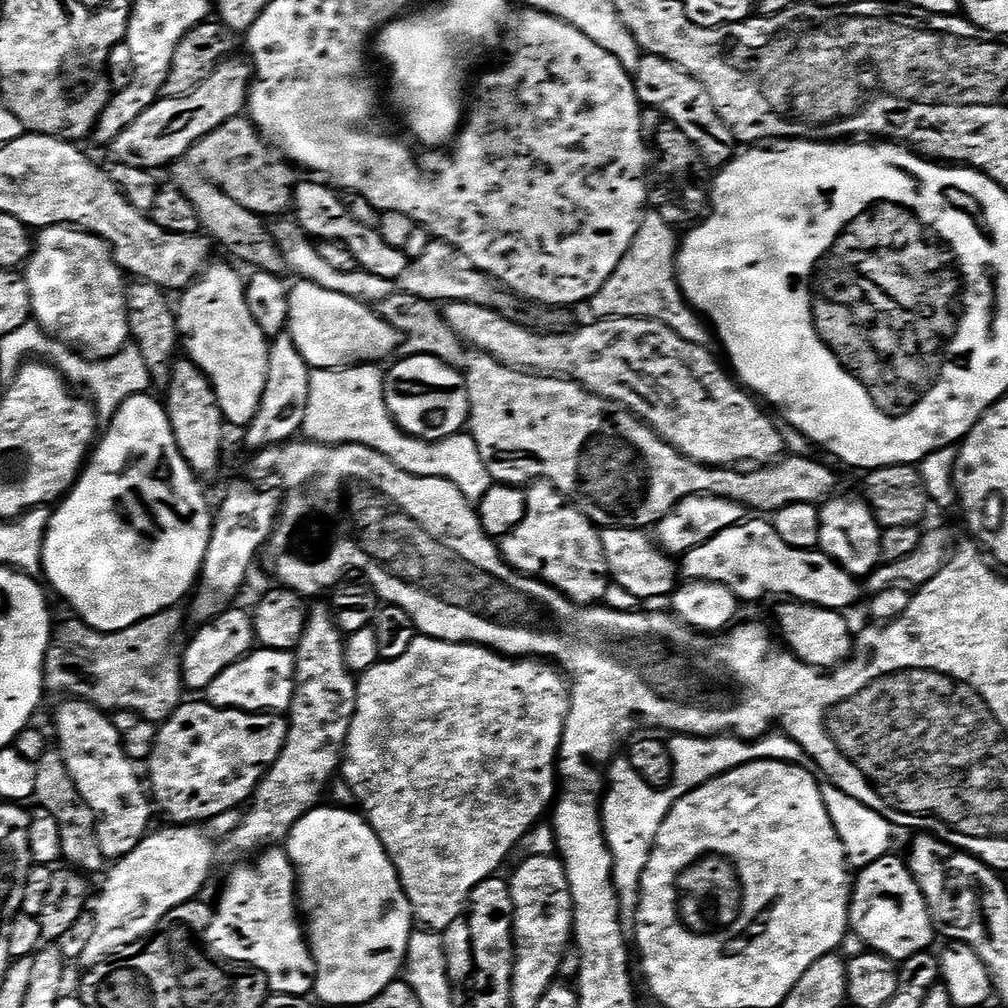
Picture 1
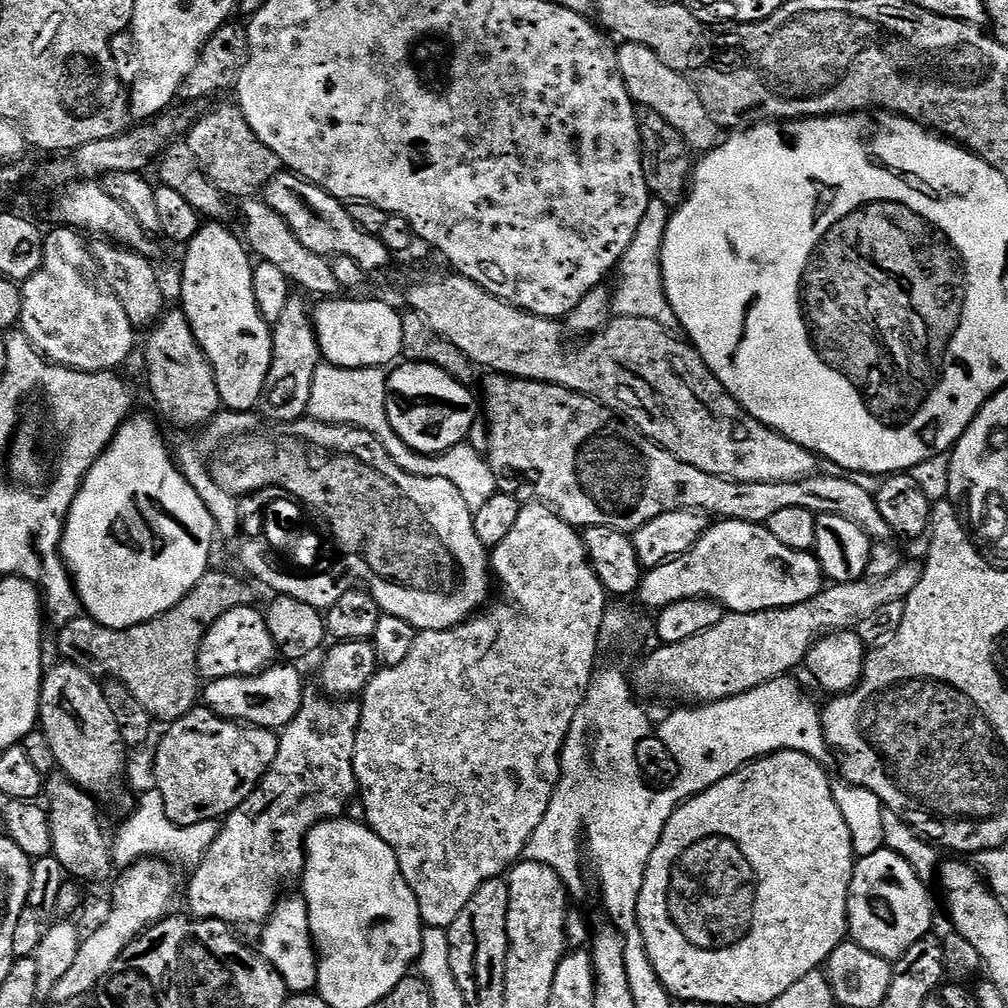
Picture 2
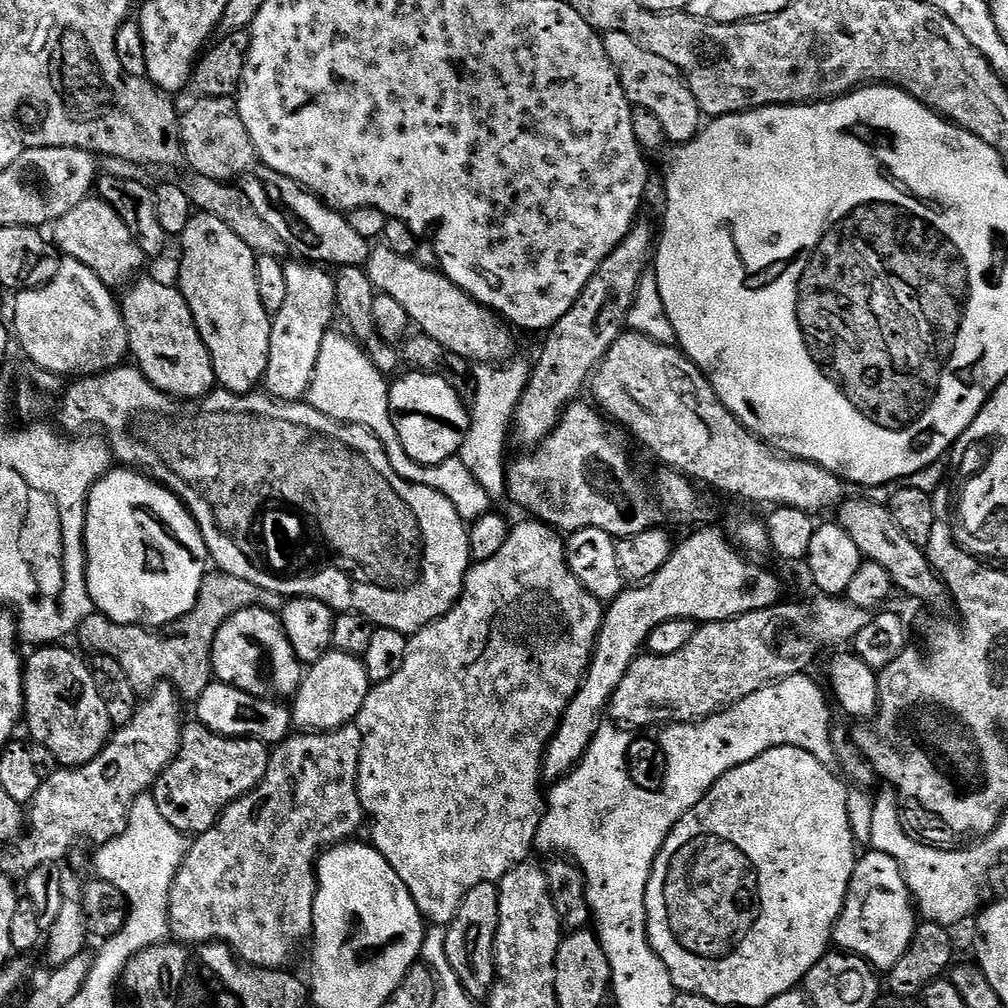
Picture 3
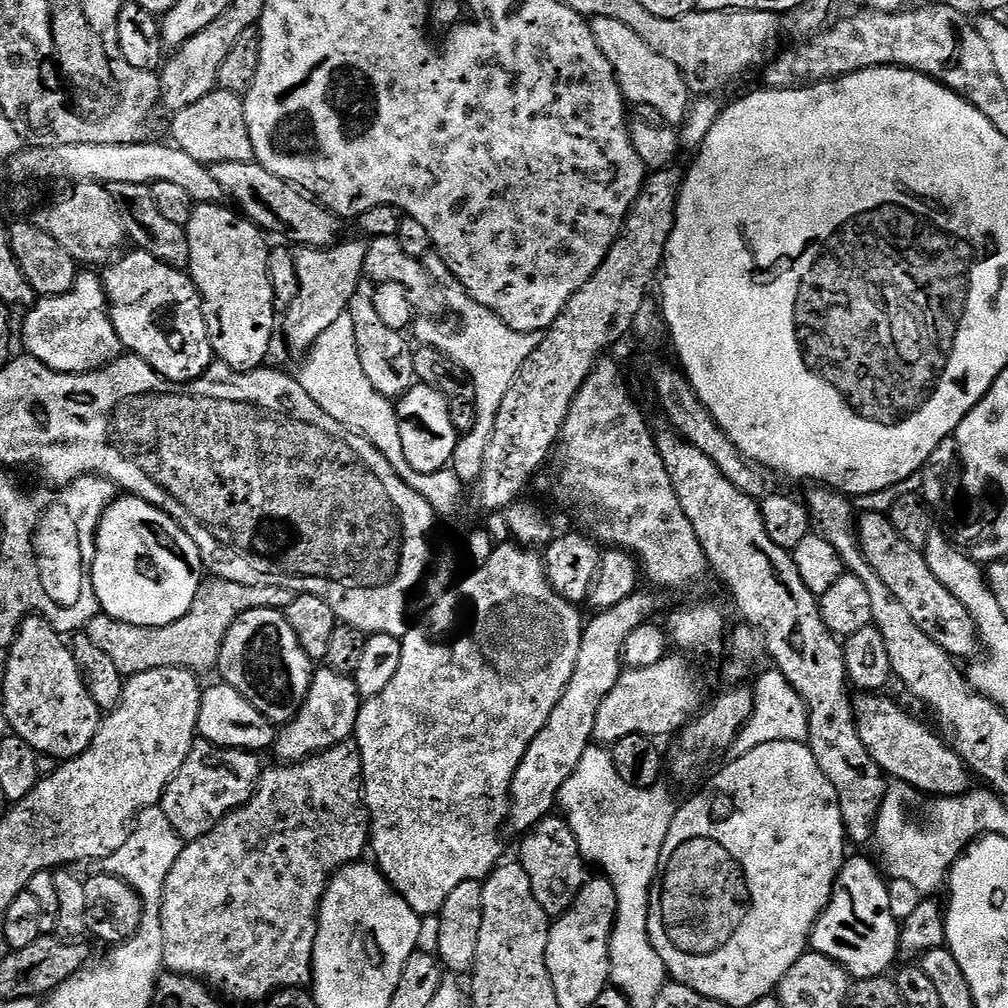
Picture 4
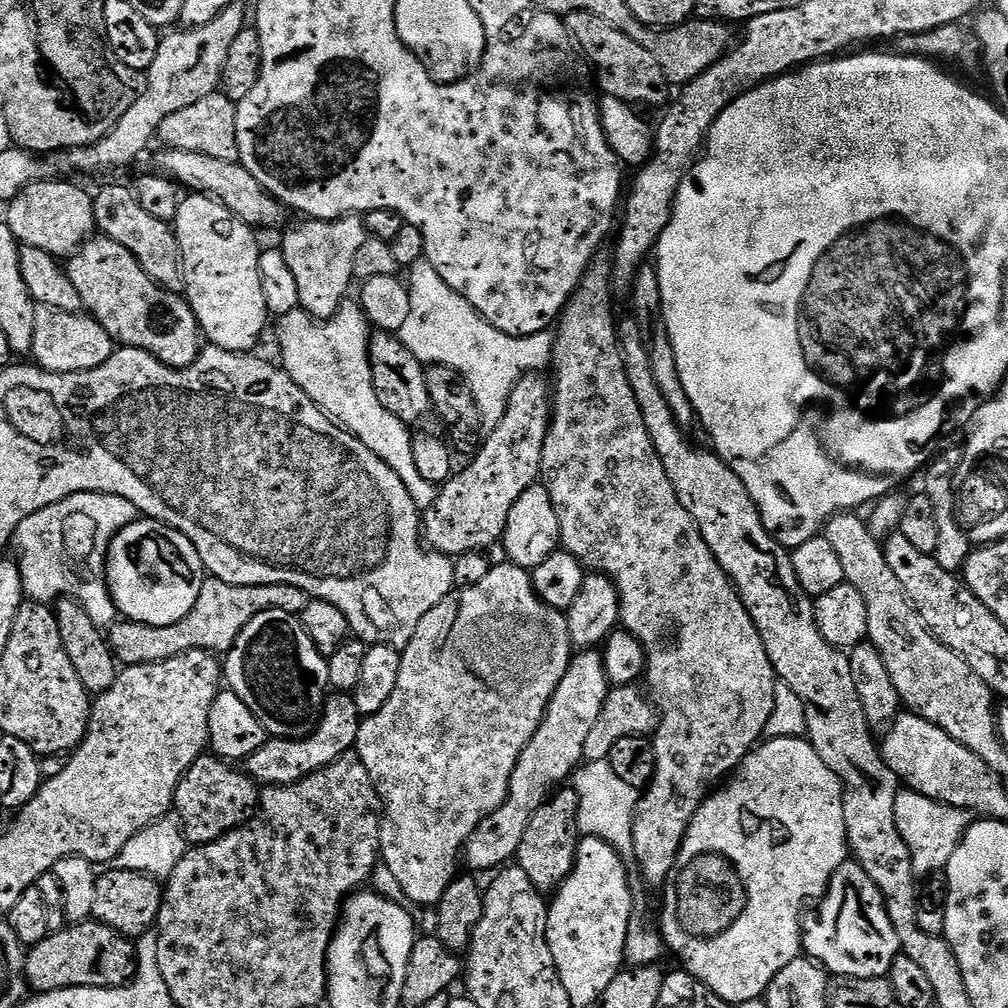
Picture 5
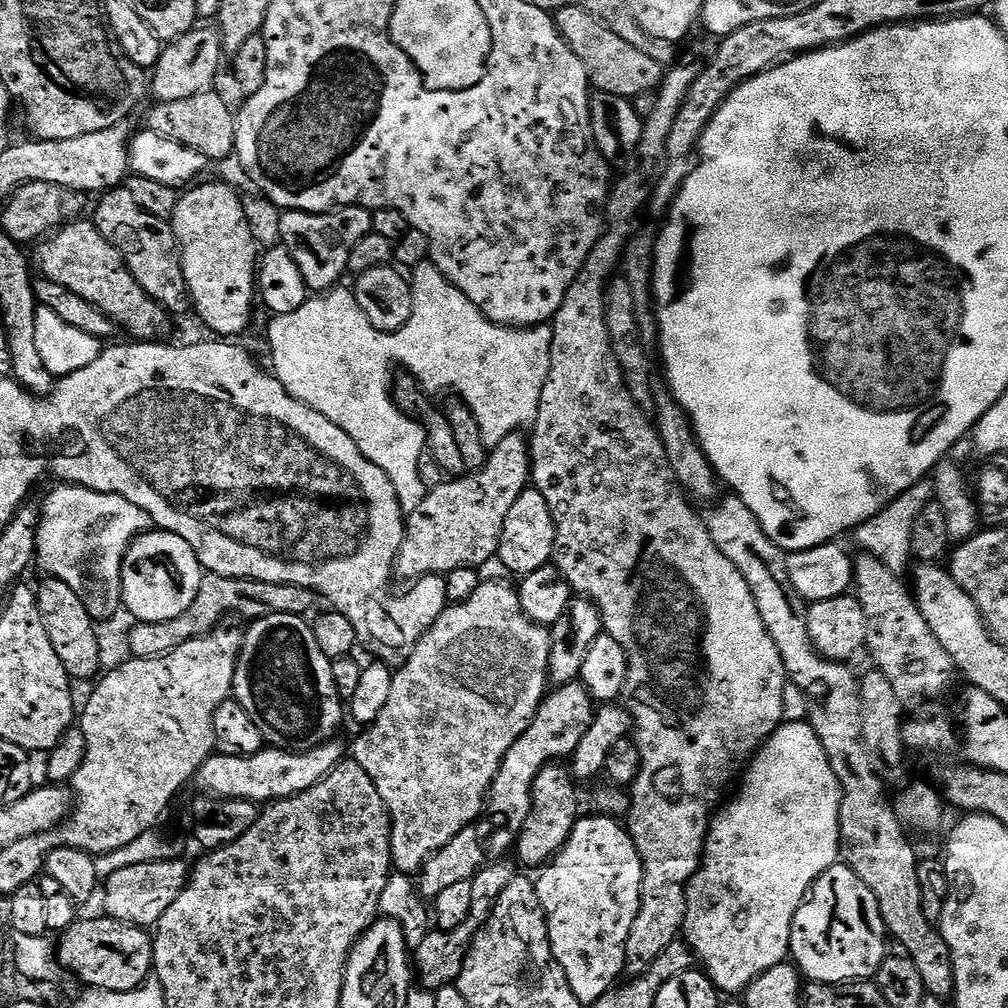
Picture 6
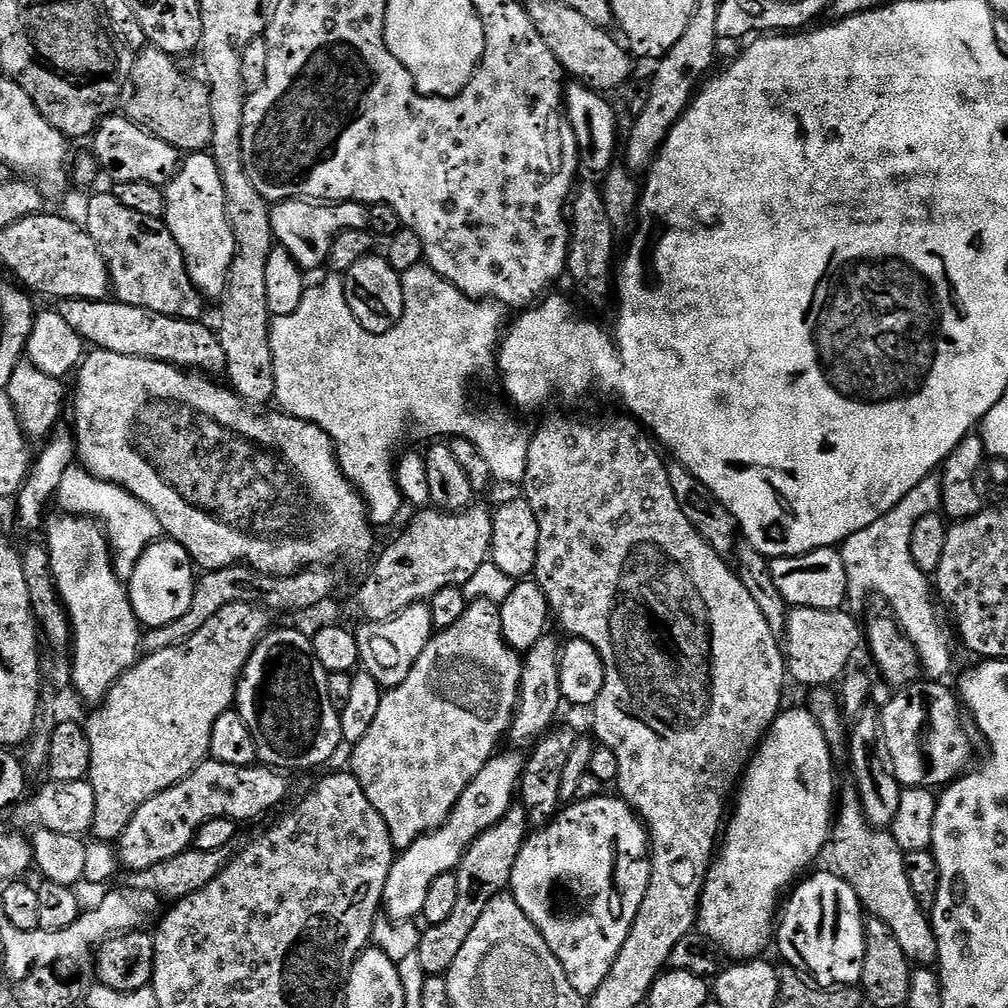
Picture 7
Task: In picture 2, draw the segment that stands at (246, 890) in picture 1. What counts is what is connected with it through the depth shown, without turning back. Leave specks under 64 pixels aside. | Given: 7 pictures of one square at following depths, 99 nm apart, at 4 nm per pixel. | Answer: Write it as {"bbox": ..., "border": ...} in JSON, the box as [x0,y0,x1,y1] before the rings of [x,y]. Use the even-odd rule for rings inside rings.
{"bbox":[258,895,318,994],"border":[[[303,895],[287,896],[276,901],[276,909],[259,929],[261,932],[258,952],[266,962],[270,962],[270,966],[274,966],[274,970],[278,970],[278,974],[286,982],[289,993],[312,994],[317,991],[318,957],[316,946],[312,943],[308,907]]]}

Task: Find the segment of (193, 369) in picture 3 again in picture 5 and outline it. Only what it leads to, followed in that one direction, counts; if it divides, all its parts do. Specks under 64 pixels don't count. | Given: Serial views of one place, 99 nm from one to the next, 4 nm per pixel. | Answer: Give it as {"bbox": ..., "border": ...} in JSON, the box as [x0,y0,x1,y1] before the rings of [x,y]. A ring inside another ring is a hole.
{"bbox":[66,234,202,368],"border":[[[103,234],[93,235],[67,257],[66,271],[87,315],[93,316],[117,345],[146,350],[171,368],[190,366],[200,355],[202,333],[187,299],[179,291],[155,284],[126,246]]]}

